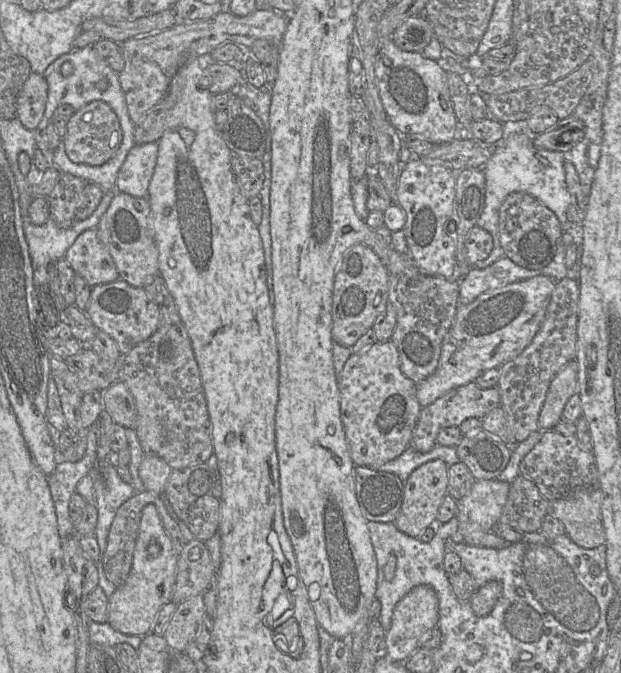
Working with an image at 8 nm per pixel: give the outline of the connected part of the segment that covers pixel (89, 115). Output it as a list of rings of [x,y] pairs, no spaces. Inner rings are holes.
[[[97,100],[76,110],[67,123],[67,132],[63,139],[69,159],[74,163],[101,166],[117,152],[122,141],[119,119],[111,107],[104,101]]]

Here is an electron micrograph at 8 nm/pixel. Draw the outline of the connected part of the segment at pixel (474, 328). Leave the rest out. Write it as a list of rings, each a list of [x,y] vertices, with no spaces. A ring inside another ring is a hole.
[[[536,275],[485,292],[469,304],[459,305],[452,325],[444,337],[435,372],[417,385],[417,399],[421,407],[430,405],[454,388],[475,381],[484,371],[501,367],[520,355],[537,334],[556,284],[557,282],[548,276]]]

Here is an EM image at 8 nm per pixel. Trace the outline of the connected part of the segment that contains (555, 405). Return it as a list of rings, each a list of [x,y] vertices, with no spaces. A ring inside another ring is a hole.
[[[574,359],[569,361],[550,383],[539,415],[539,430],[553,429],[561,420],[565,404],[576,393],[579,393],[578,363]]]

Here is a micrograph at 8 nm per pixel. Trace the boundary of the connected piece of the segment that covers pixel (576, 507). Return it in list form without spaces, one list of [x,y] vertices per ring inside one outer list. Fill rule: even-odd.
[[[599,487],[578,489],[550,502],[549,513],[564,525],[566,534],[576,545],[592,549],[605,543],[602,500]]]

